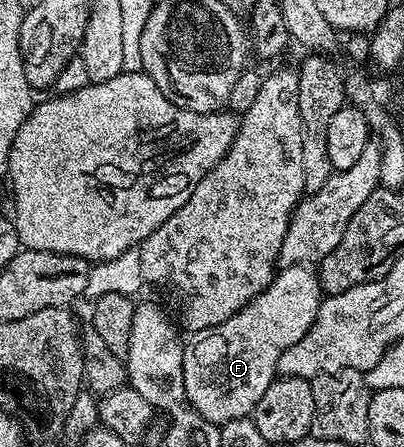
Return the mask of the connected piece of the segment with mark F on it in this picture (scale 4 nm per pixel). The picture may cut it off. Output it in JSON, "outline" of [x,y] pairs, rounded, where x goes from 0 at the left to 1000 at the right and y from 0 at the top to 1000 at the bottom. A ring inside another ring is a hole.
{"outline":[[[703,595],[619,682],[572,714],[475,747],[458,774],[453,857],[478,915],[540,955],[572,937],[616,933],[651,875],[688,841],[693,794],[760,745],[785,711],[800,649],[782,609],[762,595]]]}

